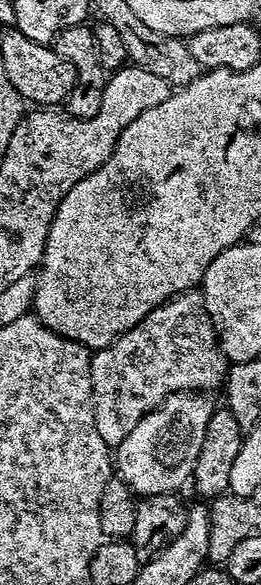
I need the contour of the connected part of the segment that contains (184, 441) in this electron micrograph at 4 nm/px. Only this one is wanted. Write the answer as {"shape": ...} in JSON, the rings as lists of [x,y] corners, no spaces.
{"shape":[[[195,390],[176,393],[164,404],[154,408],[137,426],[133,426],[133,430],[129,430],[129,434],[114,449],[113,464],[117,469],[118,479],[128,484],[136,497],[144,498],[153,495],[178,493],[180,491],[178,488],[186,480],[188,483],[194,477],[197,458],[201,454],[201,446],[205,442],[205,434],[213,411],[213,405],[203,396],[206,395]]]}

